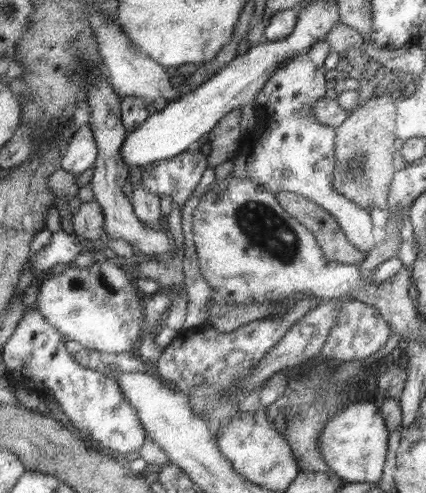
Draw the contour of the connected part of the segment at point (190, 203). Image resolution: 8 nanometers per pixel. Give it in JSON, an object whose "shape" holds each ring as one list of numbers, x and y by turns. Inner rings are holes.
{"shape":[[214,168,203,171,199,185,191,197,187,197,182,206,182,231,184,234,184,245,181,252,184,257,182,260,183,272,185,275,185,291,188,295,187,319,183,329,203,327,207,320,207,302,210,301,211,286,203,278,199,270,198,249,195,248,194,232,192,228,194,221,192,212,198,206,201,195,207,191,216,177]]}

